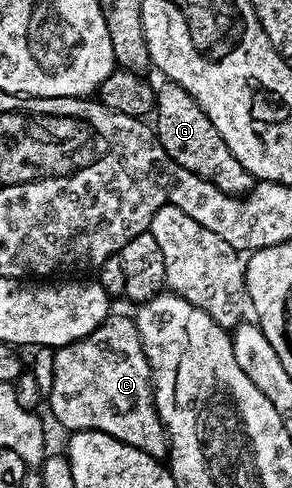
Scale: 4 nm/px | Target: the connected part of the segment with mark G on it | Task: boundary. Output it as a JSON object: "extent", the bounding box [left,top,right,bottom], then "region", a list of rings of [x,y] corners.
{"extent":[154,81,254,197],"region":[[[164,81],[161,84],[155,88],[154,130],[162,149],[166,149],[168,156],[182,169],[190,169],[190,173],[210,181],[210,185],[222,193],[237,197],[248,194],[254,186],[252,175],[240,164],[238,157],[230,153],[226,141],[222,141],[218,129],[214,129],[198,101],[177,83]]]}

